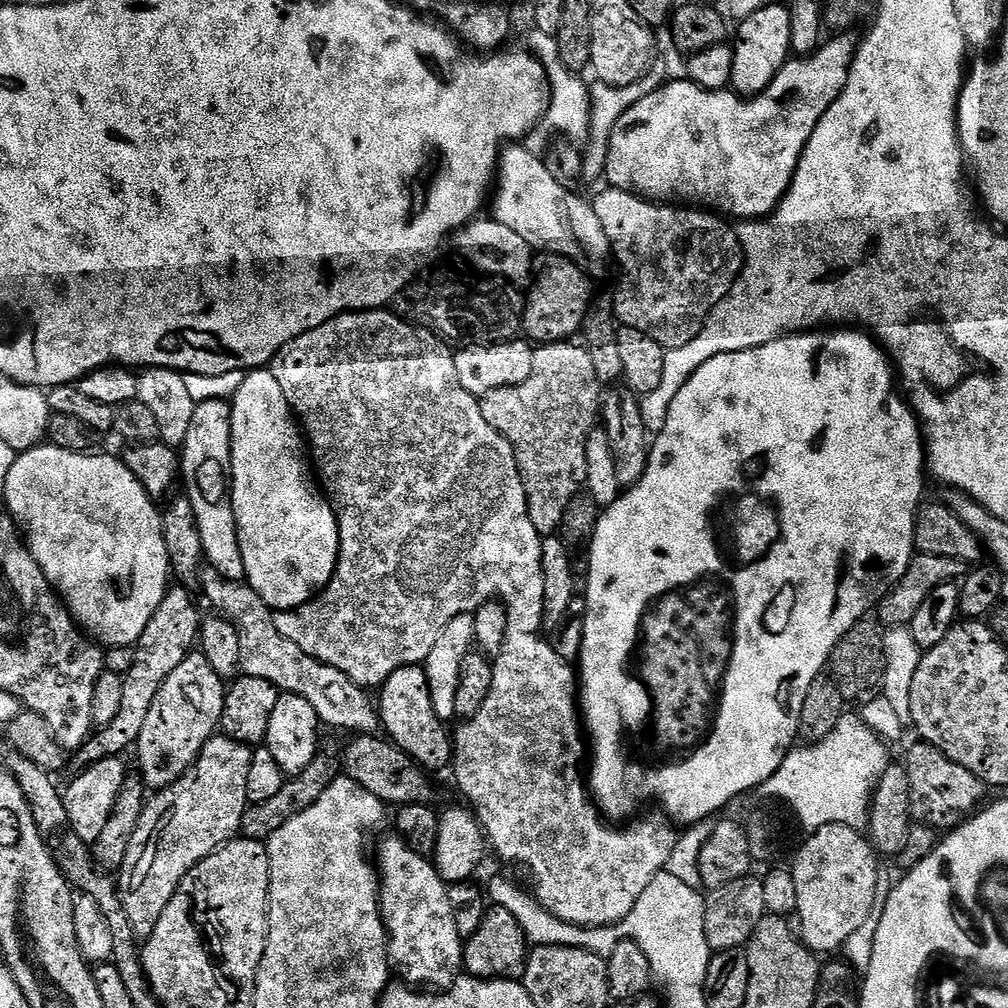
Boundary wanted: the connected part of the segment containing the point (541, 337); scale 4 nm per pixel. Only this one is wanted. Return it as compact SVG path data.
M550 254L545 260L547 264L538 272L536 294L529 298L521 319L523 333L538 344L559 343L575 337L572 335L581 331L594 304L593 281L587 273L560 256Z

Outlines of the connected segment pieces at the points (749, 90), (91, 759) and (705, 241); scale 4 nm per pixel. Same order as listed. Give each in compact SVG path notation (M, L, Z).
M769 2L762 10L743 17L737 24L740 25L734 28L737 36L732 48L733 74L730 88L741 97L751 98L774 82L778 70L782 70L782 66L793 55L792 14L785 5L783 8L776 2Z
M169 587L168 593L162 598L162 602L158 606L158 610L154 614L154 618L150 618L150 622L146 626L144 633L140 636L144 639L144 648L134 648L132 664L127 665L126 672L132 675L132 680L126 676L123 680L128 683L128 692L118 692L118 702L120 705L116 708L116 717L101 730L95 734L88 736L87 740L79 749L74 752L70 760L70 768L73 773L83 772L85 768L90 767L94 762L105 760L111 756L120 756L124 751L131 749L139 740L142 734L142 726L146 722L146 714L150 710L150 706L154 702L154 698L158 694L158 690L166 682L166 678L170 678L170 674L174 674L174 670L178 670L178 666L182 666L182 662L193 651L193 646L197 643L201 631L202 616L196 609L196 604L192 601L192 596L184 588Z
M611 186L605 187L605 189L605 192L597 194L596 200L591 201L591 206L594 214L598 214L598 222L602 222L602 230L606 230L606 238L612 243L615 263L620 263L620 289L616 292L616 298L614 297L615 319L623 327L640 330L642 334L654 338L666 350L685 346L704 329L704 322L712 313L712 307L723 296L727 296L728 291L732 289L732 284L740 277L740 272L744 269L744 248L740 244L740 239L736 236L735 227L727 219L721 218L708 210L693 210L688 206L673 206L668 202L653 202L645 197L623 192L622 189Z

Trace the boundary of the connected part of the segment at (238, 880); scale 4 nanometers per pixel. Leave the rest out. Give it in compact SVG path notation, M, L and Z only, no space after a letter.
M233 838L224 847L209 856L192 871L190 895L196 927L206 941L206 947L214 957L223 979L239 986L242 992L253 990L257 965L250 964L250 952L262 954L268 945L268 889L272 887L272 862L263 840Z

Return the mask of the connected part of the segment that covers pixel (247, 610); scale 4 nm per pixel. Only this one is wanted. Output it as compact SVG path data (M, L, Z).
M207 567L200 576L207 598L231 621L239 631L245 632L241 635L240 642L240 664L239 669L243 675L262 678L275 684L277 688L288 694L295 694L298 697L306 698L313 706L314 710L320 708L322 710L320 721L323 725L328 725L334 728L342 728L344 730L354 730L357 735L377 736L382 730L382 721L379 717L379 711L369 698L371 696L361 685L353 682L344 671L338 670L337 667L332 667L329 664L322 663L320 660L314 659L313 656L307 656L302 649L294 642L290 642L284 636L278 634L274 623L274 616L271 609L260 600L256 592L245 581L230 580L221 576L216 568Z

